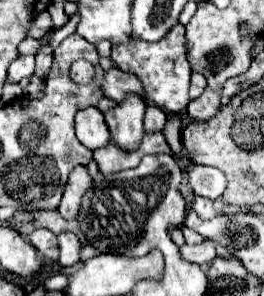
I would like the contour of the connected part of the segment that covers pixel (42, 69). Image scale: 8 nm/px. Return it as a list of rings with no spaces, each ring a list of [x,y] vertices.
[[[44,44],[40,48],[40,52],[36,54],[36,76],[38,78],[46,78],[48,76],[48,70],[50,70],[50,64],[52,64],[52,48],[48,44]]]

